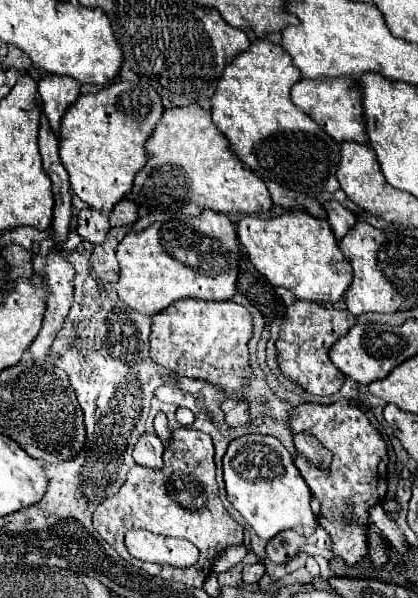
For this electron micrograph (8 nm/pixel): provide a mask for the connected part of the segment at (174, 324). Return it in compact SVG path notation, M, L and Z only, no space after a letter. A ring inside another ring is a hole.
M184 298L162 310L160 314L152 316L152 334L150 334L150 356L156 364L176 372L178 376L186 378L200 378L216 388L224 390L228 398L234 398L234 404L222 404L226 424L232 428L246 426L250 420L250 412L246 402L242 400L244 388L250 384L252 368L250 368L250 354L248 354L248 340L252 338L252 314L242 304L232 300L216 302L216 300L198 300L198 298Z

